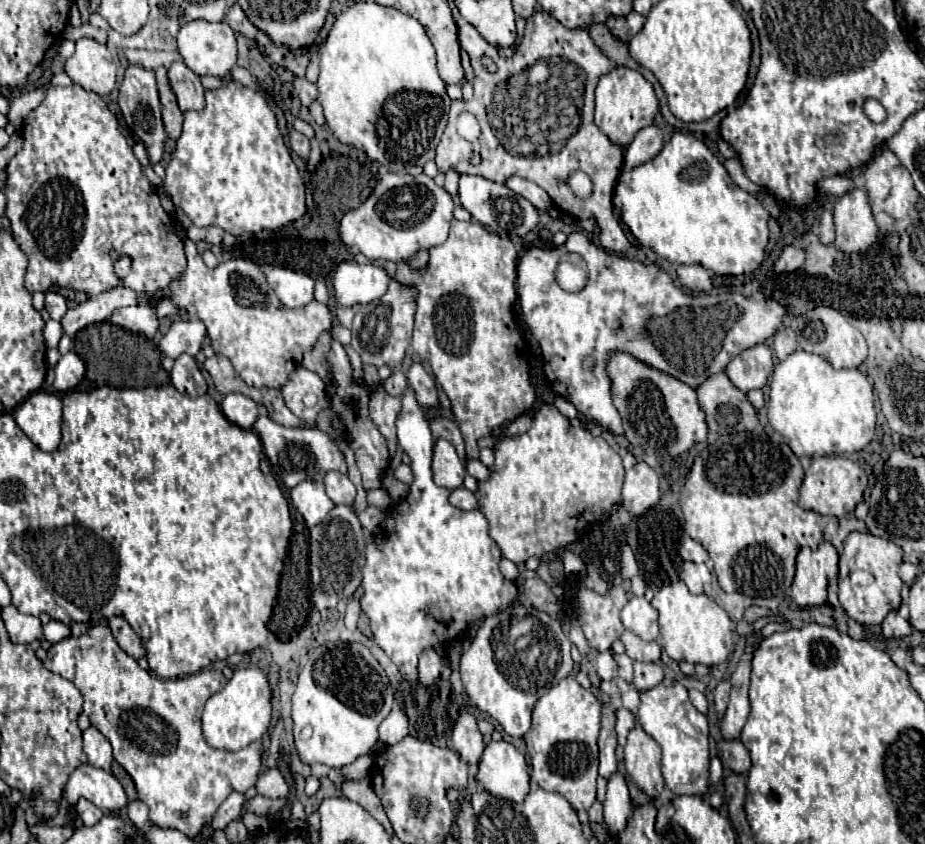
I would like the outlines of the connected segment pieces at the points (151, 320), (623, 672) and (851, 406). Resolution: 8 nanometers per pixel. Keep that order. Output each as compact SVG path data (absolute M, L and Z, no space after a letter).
M128 306L120 308L112 314L112 324L122 326L132 332L140 332L146 338L154 338L158 332L158 318L152 310L152 306Z
M614 654L614 658L616 658L618 666L620 666L618 676L620 676L620 678L624 678L626 682L630 682L630 684L632 684L632 678L634 678L634 672L632 672L632 660L630 660L626 654Z
M792 352L774 368L768 422L780 432L798 458L854 454L874 436L876 412L872 384L860 370L834 370L822 356Z

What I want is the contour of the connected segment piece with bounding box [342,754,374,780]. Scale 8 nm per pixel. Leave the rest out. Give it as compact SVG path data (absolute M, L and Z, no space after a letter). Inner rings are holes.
M360 756L356 762L352 762L352 764L348 764L348 766L344 766L342 770L344 770L344 774L350 778L350 780L360 780L360 778L366 778L368 776L368 772L370 772L370 768L372 768L372 762L374 762L374 758L370 756Z

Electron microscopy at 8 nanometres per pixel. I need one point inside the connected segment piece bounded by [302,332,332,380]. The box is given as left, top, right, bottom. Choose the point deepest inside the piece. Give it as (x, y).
(315, 359)

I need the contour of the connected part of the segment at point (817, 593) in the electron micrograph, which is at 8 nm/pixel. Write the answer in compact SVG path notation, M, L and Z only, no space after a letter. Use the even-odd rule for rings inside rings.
M822 542L816 550L800 550L792 584L792 600L800 608L829 604L828 585L833 579L838 583L838 564L838 552L830 542Z

